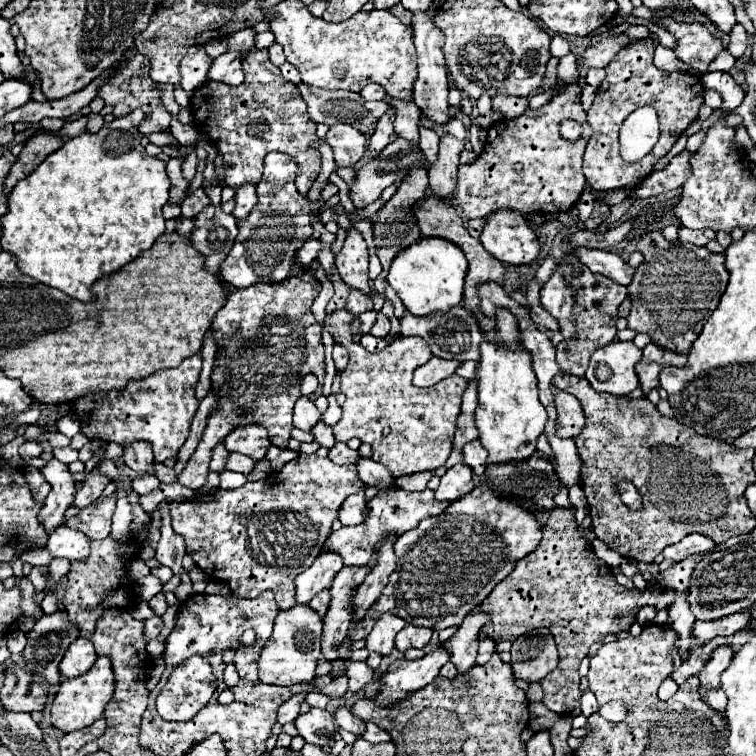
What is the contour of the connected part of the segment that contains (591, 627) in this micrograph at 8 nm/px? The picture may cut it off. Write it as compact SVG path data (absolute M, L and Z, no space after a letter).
M554 507L554 513L548 517L546 525L542 525L542 541L540 545L528 553L524 559L516 561L516 567L512 571L512 575L508 575L508 579L504 579L504 583L498 583L492 589L492 595L488 595L488 599L484 599L484 603L480 607L484 607L484 611L488 611L488 623L482 627L480 633L494 637L496 641L514 641L516 637L524 635L524 631L530 631L534 627L548 627L558 643L558 653L560 653L560 663L558 663L558 671L548 673L542 681L540 687L544 689L544 699L542 703L560 715L568 715L574 709L578 709L578 699L580 699L580 677L578 677L578 665L580 661L588 655L588 649L592 643L596 643L598 639L602 639L606 633L620 633L630 628L635 619L630 615L632 611L638 611L642 605L654 605L658 609L668 609L670 603L674 601L672 593L662 591L660 587L656 587L656 591L652 593L650 585L640 591L640 589L624 589L622 585L618 585L612 579L612 569L600 561L592 547L588 543L584 543L584 539L580 537L580 531L576 529L576 521L574 515L570 513L570 509L566 507Z

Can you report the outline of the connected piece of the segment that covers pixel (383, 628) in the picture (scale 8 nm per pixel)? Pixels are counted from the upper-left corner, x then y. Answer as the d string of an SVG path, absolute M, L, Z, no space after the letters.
M384 613L384 615L376 621L376 625L374 625L374 629L370 631L370 635L366 637L366 649L368 649L368 651L376 651L376 653L380 653L380 655L388 655L388 653L392 651L392 647L394 647L394 637L396 637L396 633L398 633L404 625L406 625L404 619L400 619L398 615L394 615L394 613Z

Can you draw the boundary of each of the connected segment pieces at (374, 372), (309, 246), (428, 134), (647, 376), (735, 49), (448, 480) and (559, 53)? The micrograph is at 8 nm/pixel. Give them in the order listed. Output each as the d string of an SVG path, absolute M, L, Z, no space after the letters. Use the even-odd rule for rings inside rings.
M338 309L332 317L326 317L326 327L334 341L342 343L350 353L348 367L342 371L340 391L346 395L346 403L342 405L342 419L334 425L336 441L358 437L360 441L370 443L372 459L388 467L394 477L442 467L452 451L460 399L468 381L454 373L434 387L416 387L412 383L416 367L432 357L428 343L420 337L396 337L384 351L370 353L360 343L354 343L352 335L348 335L350 321L352 315L346 309ZM384 429L388 429L388 435L384 435Z
M308 239L308 241L302 245L298 261L302 263L302 267L304 267L304 269L308 269L308 265L318 257L320 247L322 247L322 241L320 241L320 239Z
M420 125L420 149L424 151L424 155L426 155L426 159L428 159L430 165L436 161L438 141L440 141L440 137L438 137L436 131L432 131L426 125Z
M648 343L644 347L644 355L636 365L636 373L644 395L648 395L648 391L658 385L658 373L662 367L668 367L668 365L684 367L686 355L674 355L674 351L664 351L664 347L654 347L654 343Z
M736 23L736 27L732 27L732 31L730 31L730 41L728 41L728 53L730 55L734 55L736 59L738 57L742 57L744 53L746 53L746 49L748 49L748 35L746 35L746 29L740 25L740 23Z
M460 463L450 467L442 477L440 477L440 487L436 489L436 499L438 501L456 501L470 493L474 489L474 473L468 465Z
M554 35L554 37L552 37L552 43L550 43L550 55L561 58L569 52L570 45L568 45L568 41L566 41L564 37L560 37L560 35Z

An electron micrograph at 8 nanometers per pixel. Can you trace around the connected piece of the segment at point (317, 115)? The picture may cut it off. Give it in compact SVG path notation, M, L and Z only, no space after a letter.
M300 83L298 89L300 89L302 99L308 103L308 113L312 121L316 123L334 125L336 121L342 121L350 125L360 123L360 125L372 127L384 115L384 111L388 111L386 101L366 101L360 97L360 93L354 93L354 91L330 91L330 89L320 89L320 87L308 87L306 83Z

